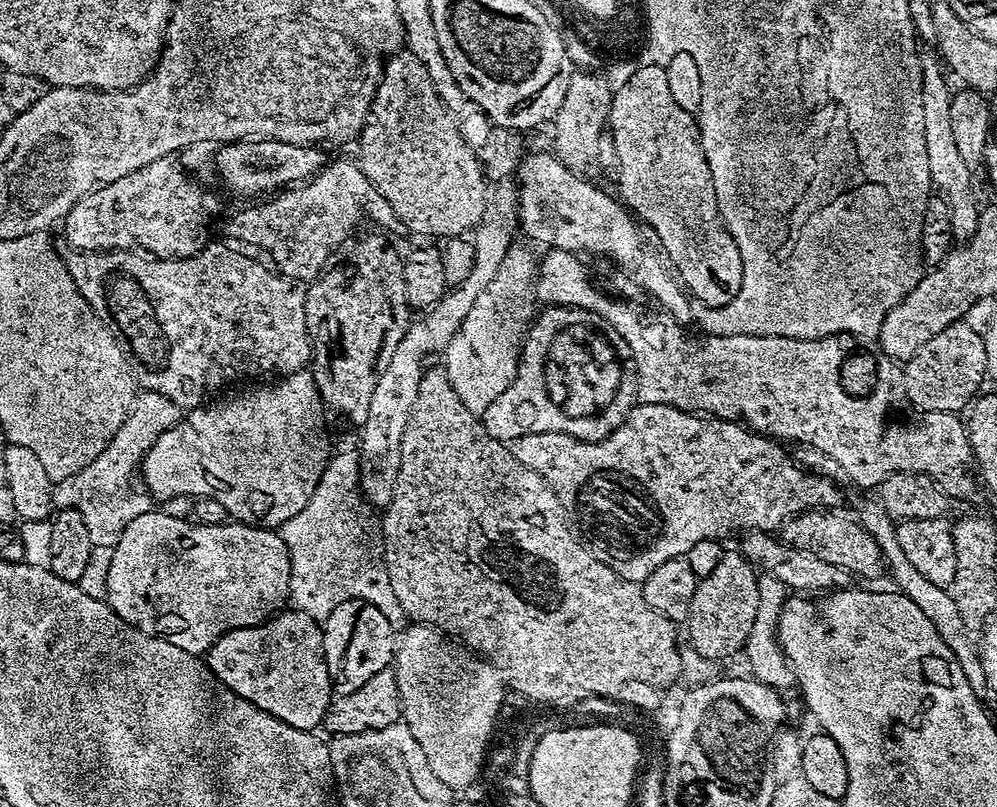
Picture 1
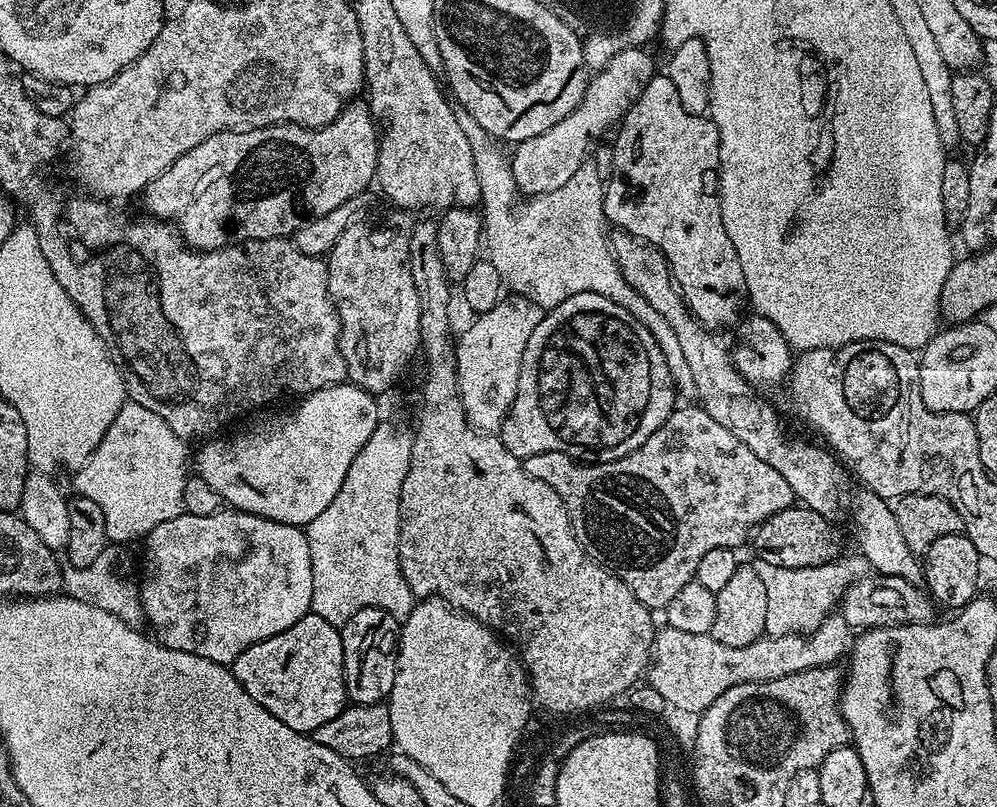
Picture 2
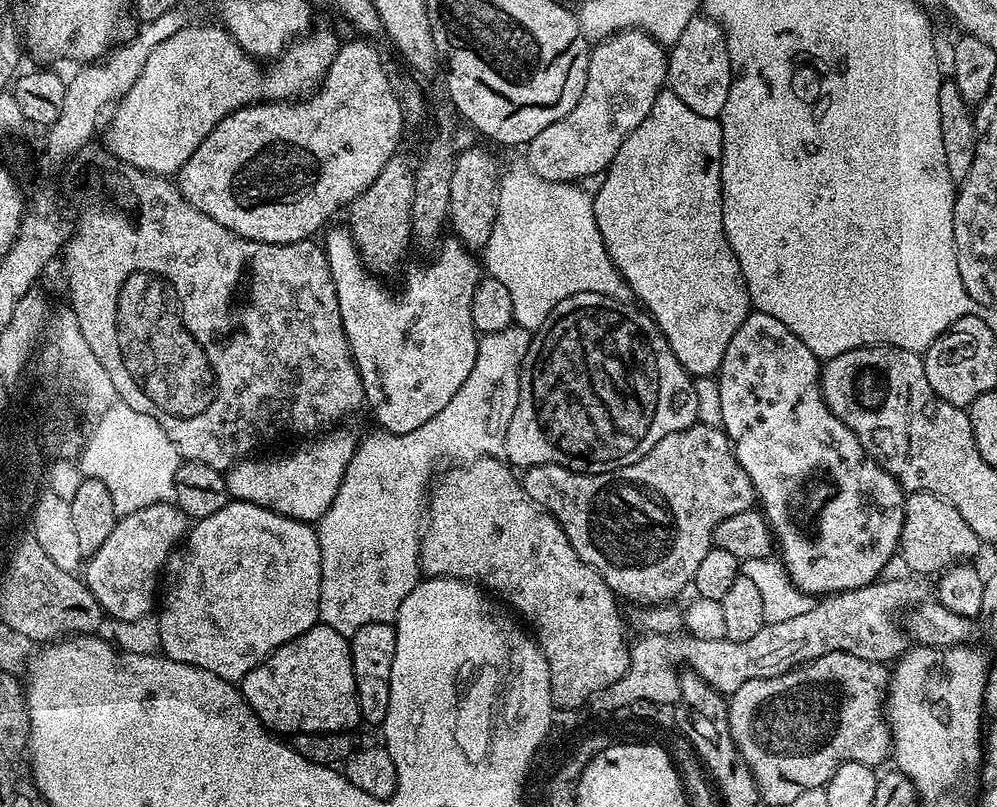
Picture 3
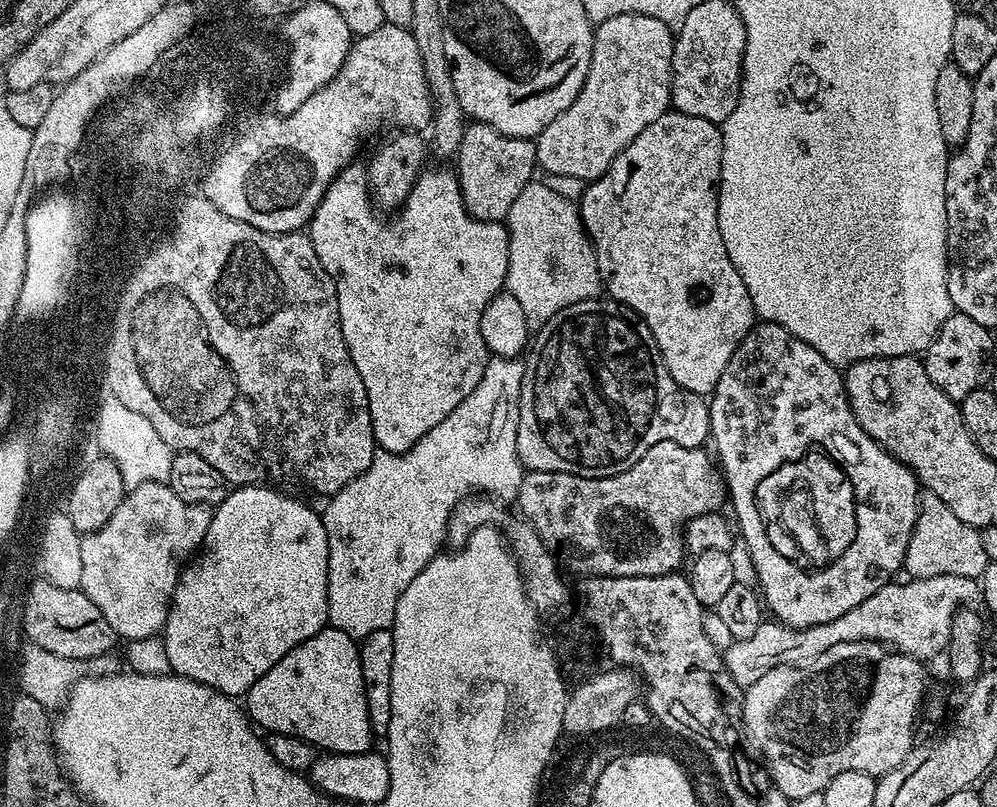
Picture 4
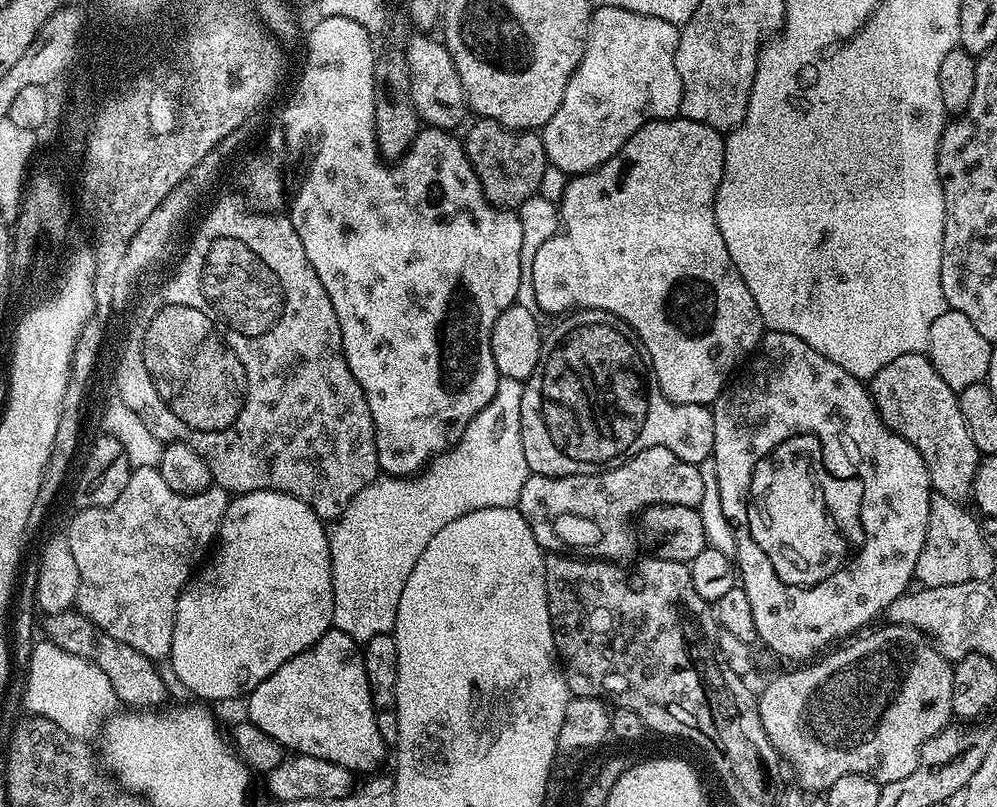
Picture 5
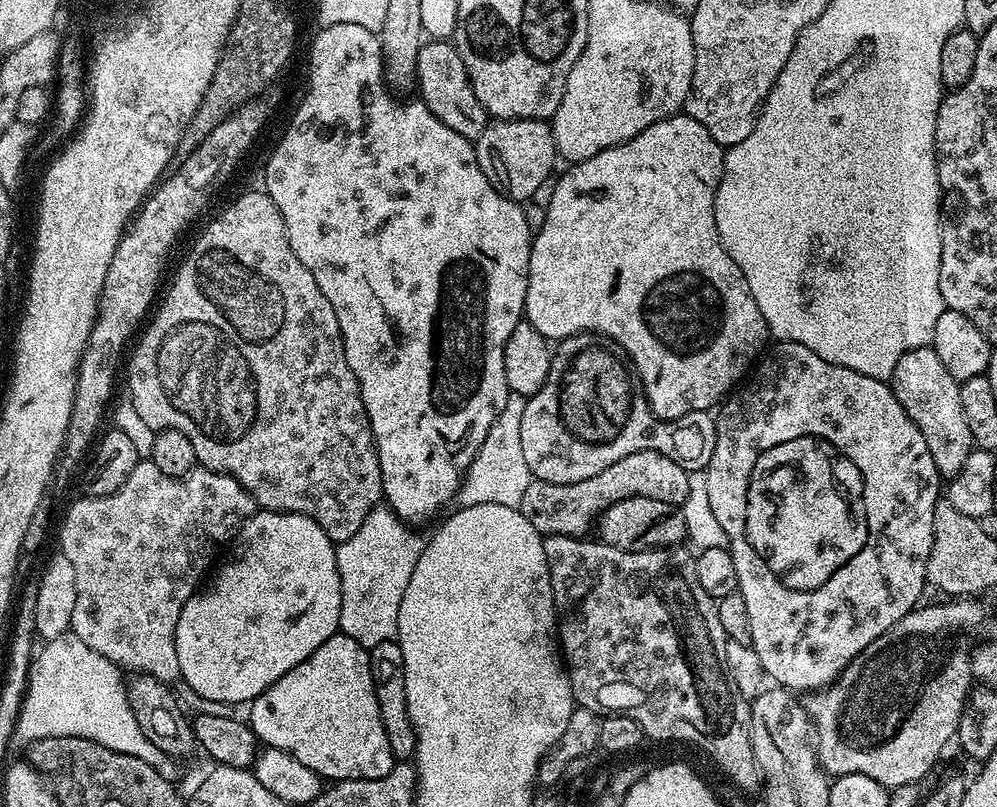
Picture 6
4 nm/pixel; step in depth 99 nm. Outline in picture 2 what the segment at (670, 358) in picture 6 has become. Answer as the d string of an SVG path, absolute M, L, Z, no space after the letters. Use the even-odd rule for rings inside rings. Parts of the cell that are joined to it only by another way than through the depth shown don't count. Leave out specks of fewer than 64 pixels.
M653 74L650 82L646 82L640 89L640 96L629 106L623 120L620 121L616 132L616 149L611 149L613 158L613 174L606 181L604 214L609 221L616 223L617 229L629 232L632 236L639 236L646 243L660 249L660 253L667 260L672 279L676 281L680 295L688 303L692 315L709 330L721 330L727 324L735 325L741 319L748 300L746 278L742 274L742 262L738 262L738 254L734 250L734 242L730 242L730 234L726 234L726 226L722 226L722 210L720 209L720 135L714 122L707 115L695 116L686 111L678 102L678 90L674 90L674 82L666 74Z

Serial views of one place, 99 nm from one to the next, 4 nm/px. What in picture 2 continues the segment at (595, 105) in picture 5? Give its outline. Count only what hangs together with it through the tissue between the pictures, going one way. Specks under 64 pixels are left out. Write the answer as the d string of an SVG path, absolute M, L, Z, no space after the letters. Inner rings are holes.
M639 47L624 48L620 53L612 53L603 68L599 69L593 75L596 77L592 81L587 81L584 84L584 95L579 97L578 103L575 105L577 108L573 112L572 109L565 111L564 117L558 122L554 122L554 126L550 126L550 130L542 130L542 134L534 134L534 138L526 138L521 144L517 144L511 149L510 163L513 180L516 183L517 189L525 197L531 198L536 195L541 195L543 192L558 190L589 159L590 154L588 154L588 151L591 150L592 143L608 127L611 129L613 126L619 125L620 121L624 118L625 112L628 111L629 106L640 96L641 87L646 82L650 82L650 78L654 74L652 60L644 52L647 51L643 47Z

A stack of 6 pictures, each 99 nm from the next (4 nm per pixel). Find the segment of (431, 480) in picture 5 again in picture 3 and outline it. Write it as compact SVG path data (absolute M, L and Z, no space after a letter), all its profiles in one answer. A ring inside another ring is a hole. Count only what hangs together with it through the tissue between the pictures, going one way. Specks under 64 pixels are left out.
M517 326L507 328L506 330L498 330L497 332L483 333L483 335L479 337L480 345L478 346L478 354L474 358L474 370L470 370L470 378L466 378L466 382L462 382L458 394L454 394L454 398L450 402L446 402L444 409L434 418L430 418L430 422L422 422L422 426L418 430L410 430L410 434L402 434L401 436L393 432L375 430L376 432L370 433L365 440L363 437L363 439L357 443L354 454L346 466L346 474L342 478L342 486L338 486L338 494L334 494L334 502L330 502L330 510L326 510L324 517L315 525L316 537L320 543L320 549L322 550L322 558L319 560L318 566L322 570L320 620L323 621L323 623L328 624L339 632L351 634L357 632L359 628L367 624L392 624L393 621L395 621L396 615L398 614L398 606L402 606L406 594L410 594L410 590L414 590L414 586L419 584L422 579L420 570L420 538L422 529L426 524L426 505L430 499L430 485L437 475L436 467L438 467L447 456L453 456L456 462L478 460L481 456L495 456L497 458L504 456L506 430L510 426L510 418L514 418L514 410L518 406L520 371L524 365L526 354L530 350L532 337L533 333L531 331Z

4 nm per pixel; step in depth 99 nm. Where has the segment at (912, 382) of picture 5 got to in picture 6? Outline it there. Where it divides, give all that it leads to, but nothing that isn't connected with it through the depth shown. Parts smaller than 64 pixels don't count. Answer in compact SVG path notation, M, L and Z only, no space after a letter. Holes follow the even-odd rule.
M929 346L902 354L898 366L894 366L890 383L906 414L910 414L918 430L922 430L922 438L926 438L926 446L930 446L930 458L934 458L941 477L956 476L958 470L962 470L962 462L974 451L970 426L966 426L966 410L962 410L960 381L942 366L942 358Z

